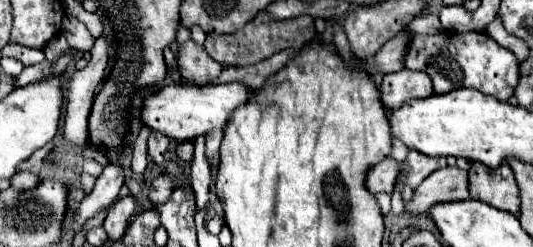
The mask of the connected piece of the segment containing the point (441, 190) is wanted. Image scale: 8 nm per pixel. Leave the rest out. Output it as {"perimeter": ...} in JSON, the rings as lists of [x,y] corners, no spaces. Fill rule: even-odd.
{"perimeter":[[[446,166],[438,172],[432,172],[416,190],[412,202],[406,204],[406,212],[422,214],[436,202],[466,200],[468,196],[468,172],[458,166]]]}

